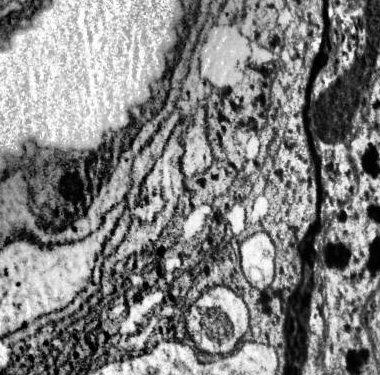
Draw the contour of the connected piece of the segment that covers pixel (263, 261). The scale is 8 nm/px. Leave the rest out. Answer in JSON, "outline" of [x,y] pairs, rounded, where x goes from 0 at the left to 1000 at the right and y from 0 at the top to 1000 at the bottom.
{"outline":[[[671,619],[634,651],[634,715],[655,757],[676,773],[697,773],[718,752],[724,651],[703,619]]]}

